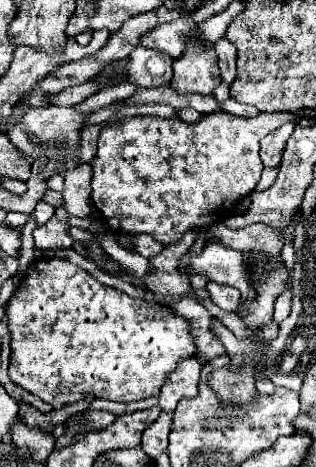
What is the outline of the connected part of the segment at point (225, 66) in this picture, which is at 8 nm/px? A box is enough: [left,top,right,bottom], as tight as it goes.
[215,37,237,85]

